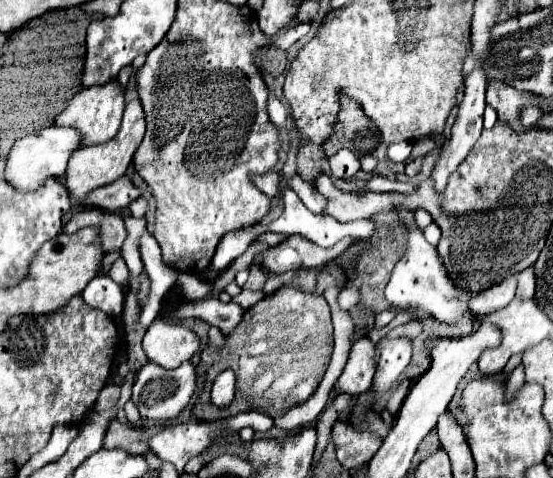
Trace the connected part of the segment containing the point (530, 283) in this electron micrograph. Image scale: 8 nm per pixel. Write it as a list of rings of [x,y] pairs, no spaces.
[[[526,268],[518,274],[518,290],[516,296],[518,298],[532,298],[536,290],[536,276],[534,276],[534,268]]]

